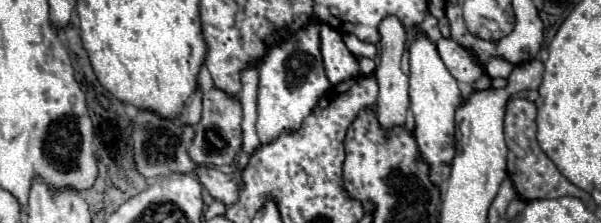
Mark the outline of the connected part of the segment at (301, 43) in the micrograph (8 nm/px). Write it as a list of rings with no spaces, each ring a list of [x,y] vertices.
[[[309,24],[281,46],[271,48],[259,62],[257,136],[261,144],[273,142],[281,132],[295,132],[329,86],[319,52],[319,24]]]

